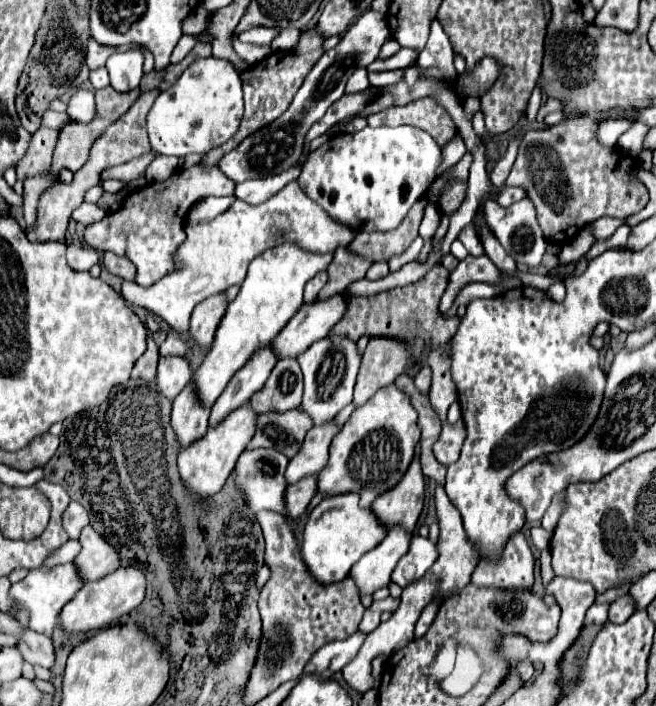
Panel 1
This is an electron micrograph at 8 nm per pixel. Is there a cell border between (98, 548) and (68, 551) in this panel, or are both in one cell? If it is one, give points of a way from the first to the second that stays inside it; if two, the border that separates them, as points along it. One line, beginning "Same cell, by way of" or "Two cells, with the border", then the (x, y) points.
Two cells, with the border (72, 563), (72, 561), (77, 557), (77, 554), (81, 551), (79, 539)

